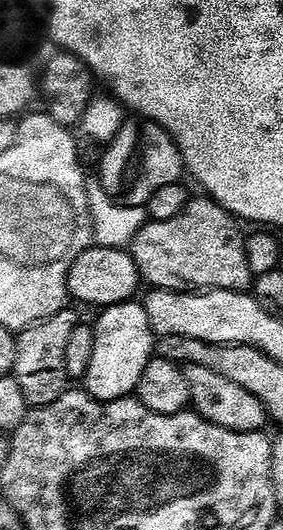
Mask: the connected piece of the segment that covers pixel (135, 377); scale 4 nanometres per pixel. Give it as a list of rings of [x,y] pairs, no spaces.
[[[132,299],[120,305],[108,305],[102,310],[99,322],[94,322],[95,342],[93,360],[85,378],[85,392],[95,401],[116,401],[132,396],[145,375],[145,367],[157,353],[157,338],[142,304]]]

